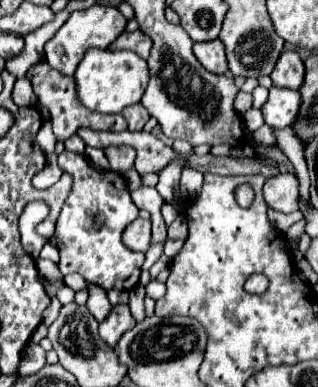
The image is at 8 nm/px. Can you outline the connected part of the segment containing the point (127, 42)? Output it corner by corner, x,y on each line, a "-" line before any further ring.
124,31
108,49
130,49
130,51
136,51
142,59
148,59
152,49
152,39
142,31
134,31
134,33

